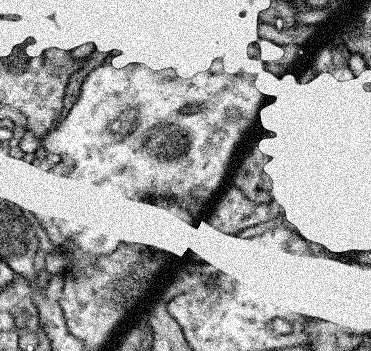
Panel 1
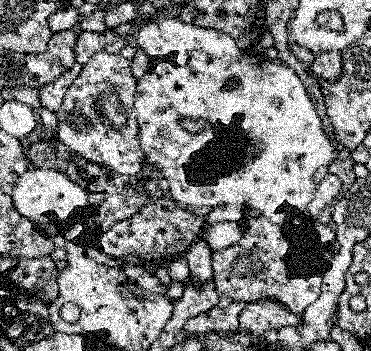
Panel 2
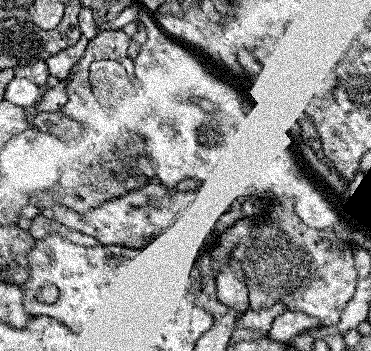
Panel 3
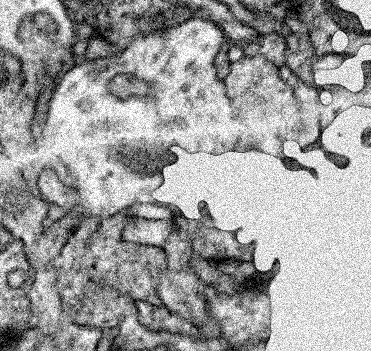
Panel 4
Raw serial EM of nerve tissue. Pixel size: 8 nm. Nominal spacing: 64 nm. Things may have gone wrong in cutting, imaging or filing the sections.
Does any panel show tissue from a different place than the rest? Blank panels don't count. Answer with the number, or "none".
none

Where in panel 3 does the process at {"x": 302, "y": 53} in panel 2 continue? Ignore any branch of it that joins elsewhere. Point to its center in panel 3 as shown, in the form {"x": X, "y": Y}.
{"x": 246, "y": 60}

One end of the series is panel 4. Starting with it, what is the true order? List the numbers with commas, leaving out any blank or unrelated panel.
4, 2, 1, 3

